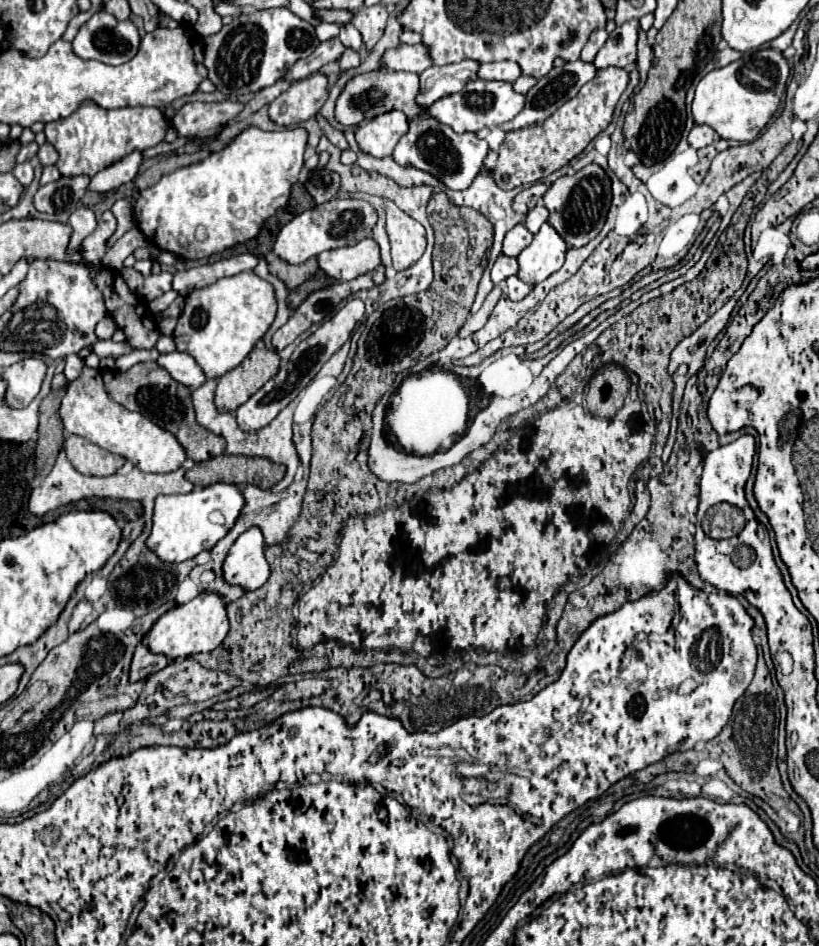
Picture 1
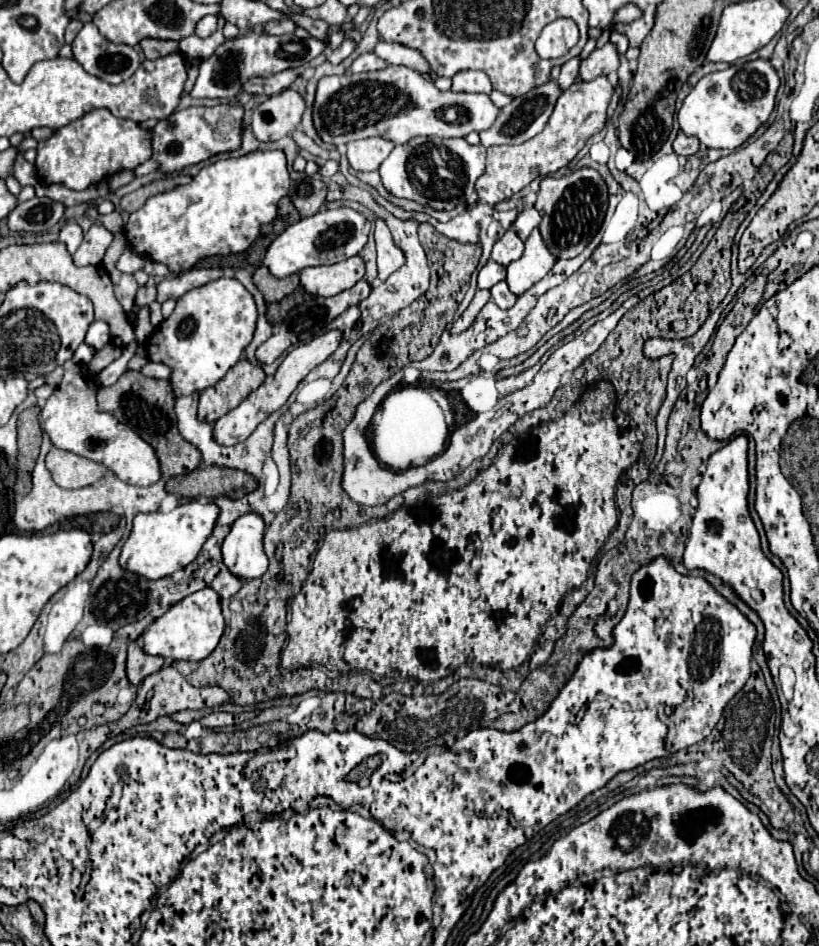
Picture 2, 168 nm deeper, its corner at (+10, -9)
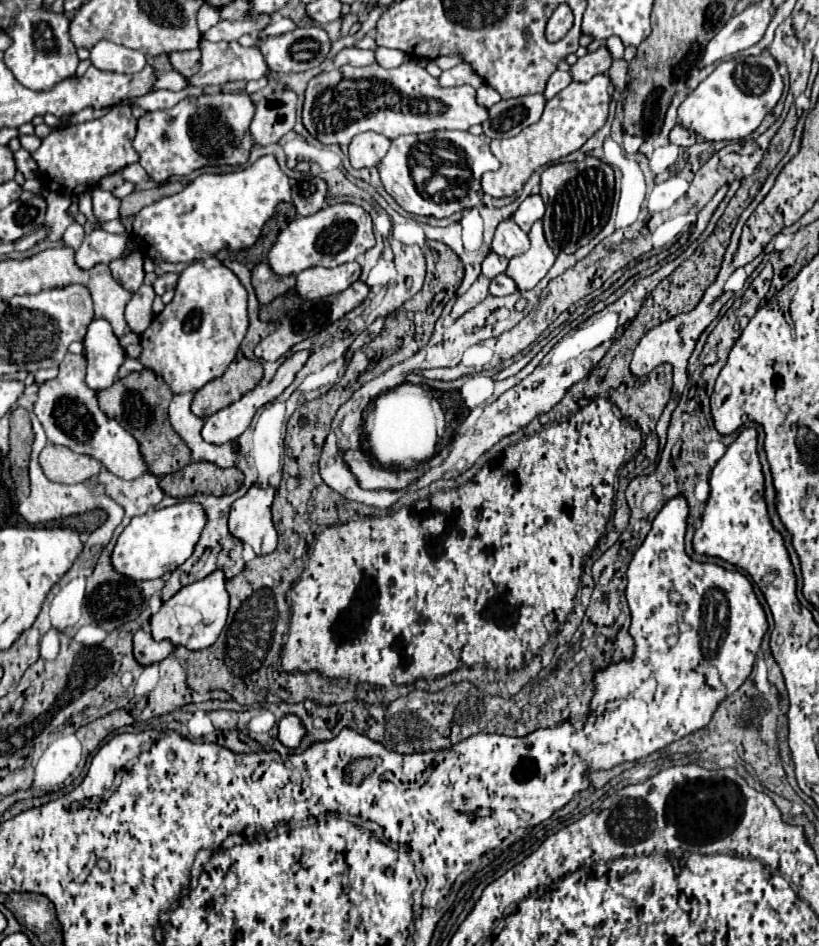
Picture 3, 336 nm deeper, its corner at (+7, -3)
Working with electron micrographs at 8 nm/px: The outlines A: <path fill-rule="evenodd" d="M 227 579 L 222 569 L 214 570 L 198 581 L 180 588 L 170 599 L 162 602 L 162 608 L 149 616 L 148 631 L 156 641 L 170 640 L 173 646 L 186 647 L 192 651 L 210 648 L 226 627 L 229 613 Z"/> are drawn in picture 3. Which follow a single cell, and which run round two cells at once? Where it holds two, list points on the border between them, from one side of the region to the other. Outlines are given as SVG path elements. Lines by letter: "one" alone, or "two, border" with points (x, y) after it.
A: one

